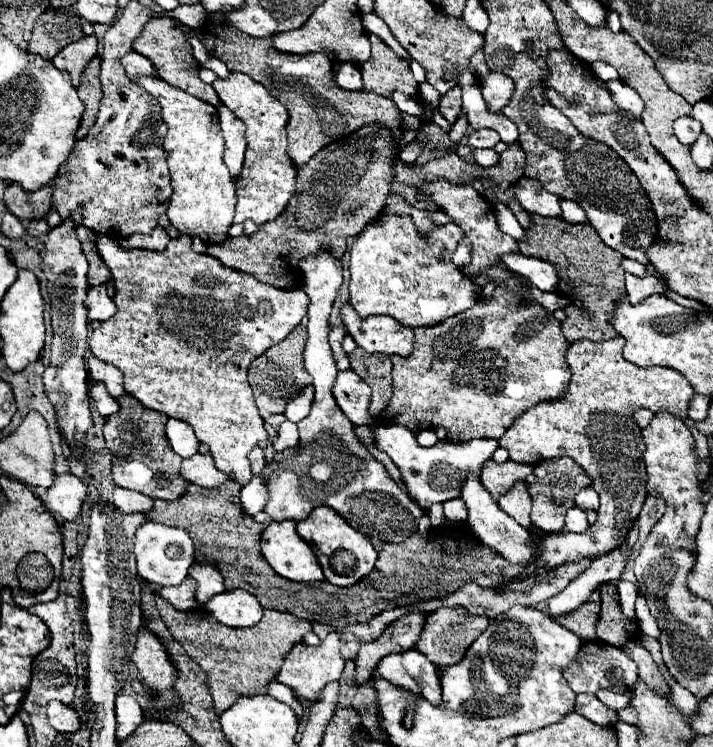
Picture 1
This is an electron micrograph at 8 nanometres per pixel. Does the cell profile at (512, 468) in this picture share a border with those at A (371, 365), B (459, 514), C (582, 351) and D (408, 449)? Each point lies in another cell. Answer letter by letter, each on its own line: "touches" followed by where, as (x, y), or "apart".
A: apart
B: apart
C: touches (487, 491)
D: touches (483, 466)

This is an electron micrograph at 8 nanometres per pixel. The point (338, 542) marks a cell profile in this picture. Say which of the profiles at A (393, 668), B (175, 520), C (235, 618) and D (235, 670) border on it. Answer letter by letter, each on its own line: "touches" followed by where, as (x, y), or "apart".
A: apart
B: touches (357, 582)
C: apart
D: apart

